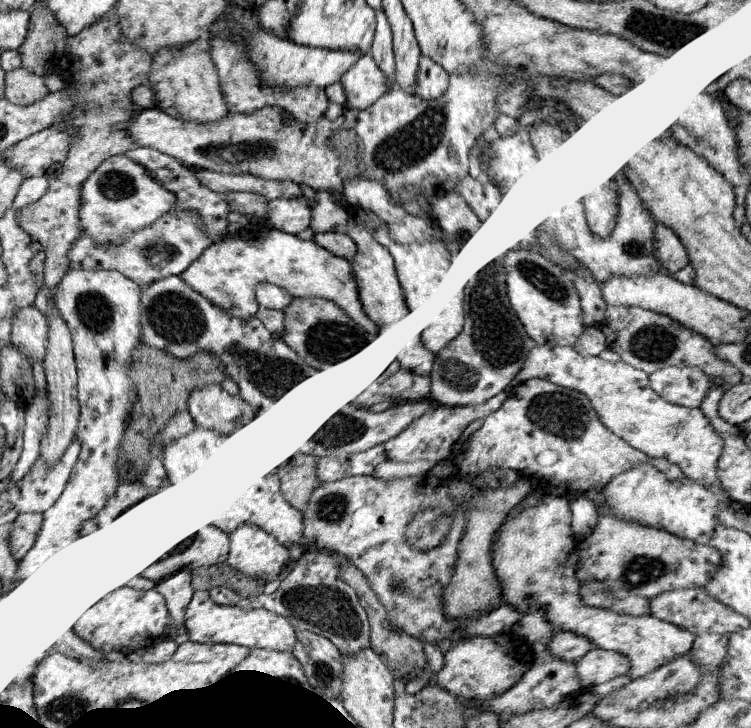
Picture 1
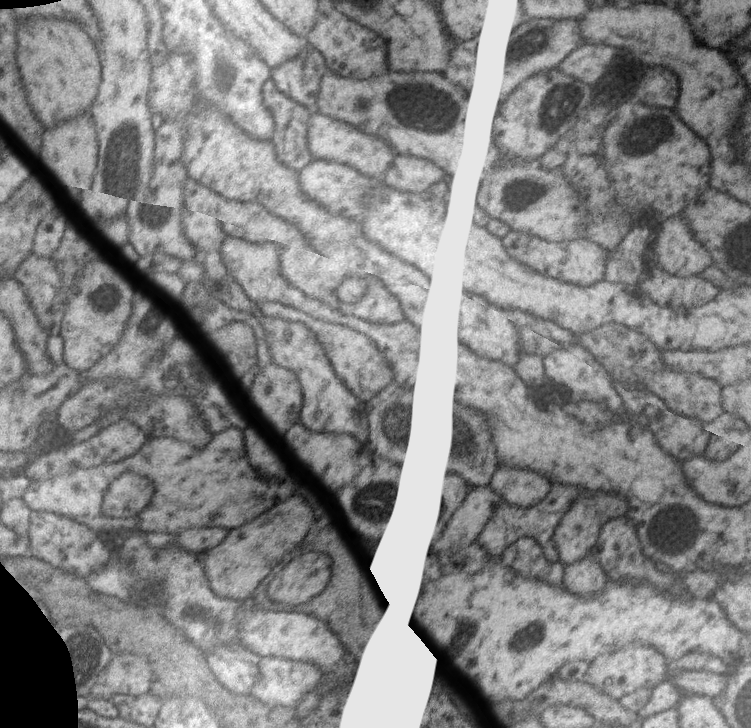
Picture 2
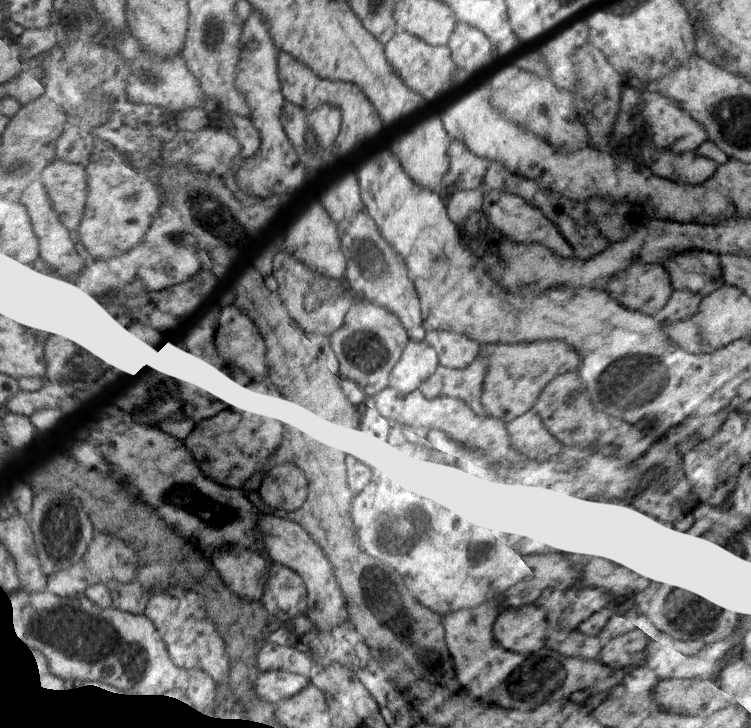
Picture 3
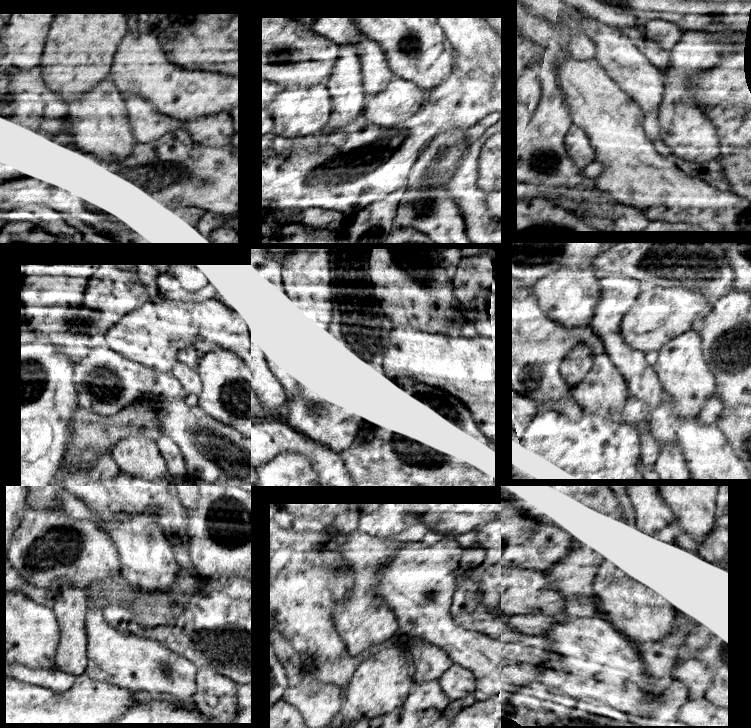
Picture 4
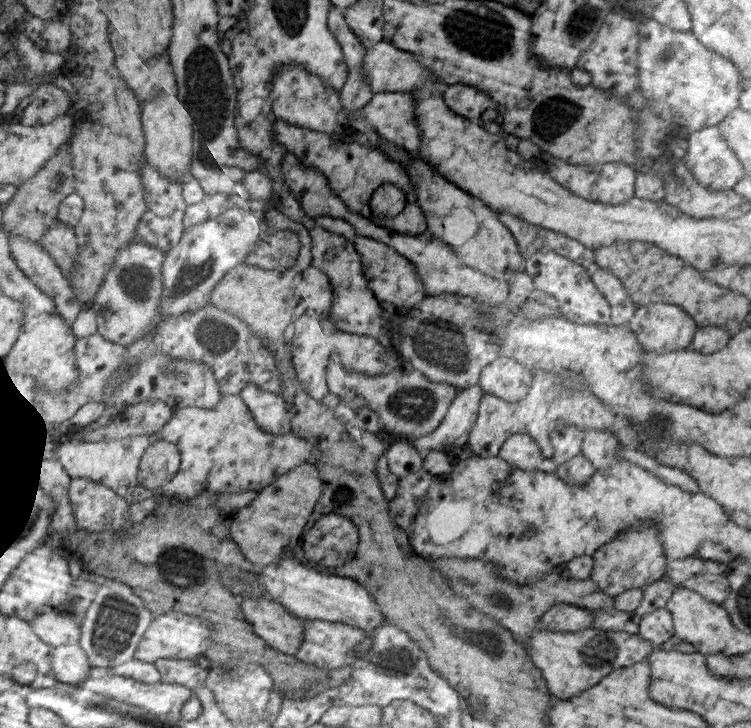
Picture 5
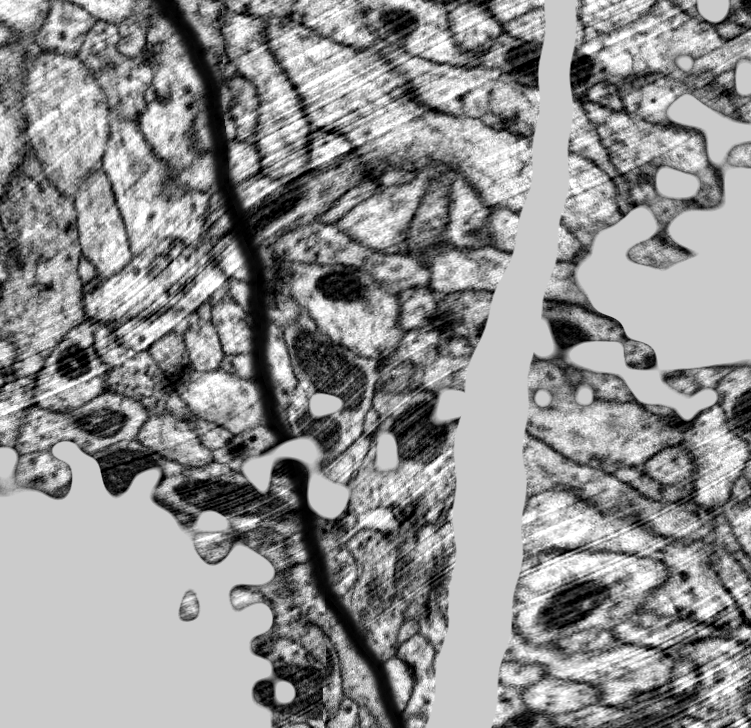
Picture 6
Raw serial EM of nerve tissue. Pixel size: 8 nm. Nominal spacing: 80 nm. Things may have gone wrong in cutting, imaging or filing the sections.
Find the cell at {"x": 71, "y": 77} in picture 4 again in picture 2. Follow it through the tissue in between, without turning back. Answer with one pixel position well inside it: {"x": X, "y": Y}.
{"x": 58, "y": 61}

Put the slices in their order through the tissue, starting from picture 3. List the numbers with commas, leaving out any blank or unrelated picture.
3, 2, 5, 6, 1, 4

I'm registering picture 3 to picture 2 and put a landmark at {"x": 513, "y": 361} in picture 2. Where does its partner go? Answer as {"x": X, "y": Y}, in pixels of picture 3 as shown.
{"x": 448, "y": 199}

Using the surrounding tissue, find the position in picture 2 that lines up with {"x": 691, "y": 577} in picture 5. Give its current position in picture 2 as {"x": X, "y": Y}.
{"x": 693, "y": 678}

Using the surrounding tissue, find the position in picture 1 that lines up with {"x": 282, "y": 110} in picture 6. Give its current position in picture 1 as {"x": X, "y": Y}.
{"x": 402, "y": 36}

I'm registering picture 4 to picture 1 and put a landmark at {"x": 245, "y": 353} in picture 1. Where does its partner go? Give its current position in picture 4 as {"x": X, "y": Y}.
{"x": 170, "y": 413}

